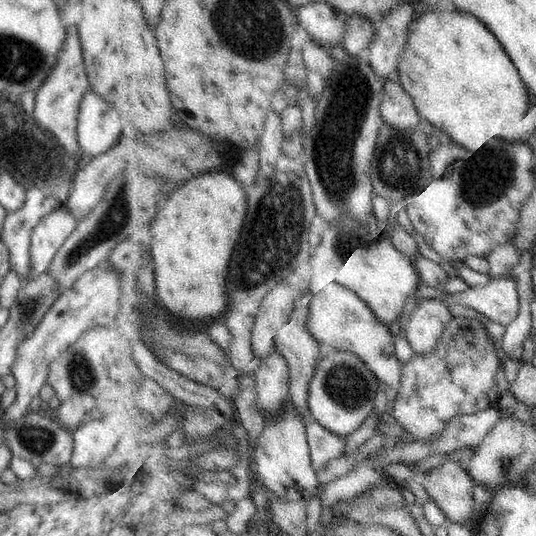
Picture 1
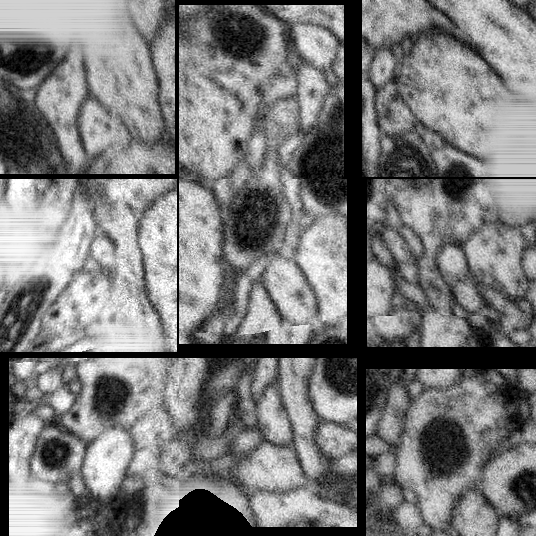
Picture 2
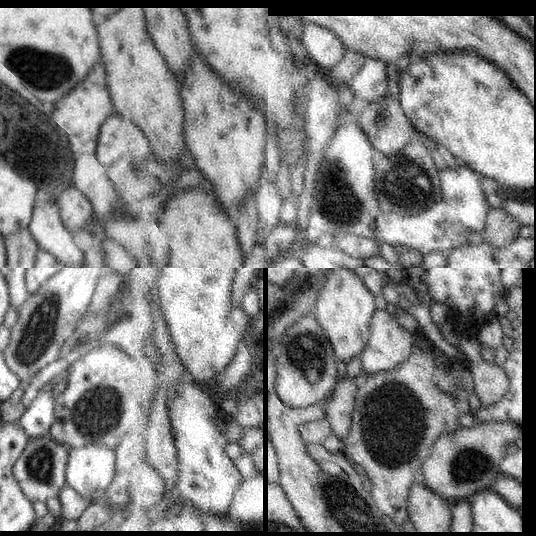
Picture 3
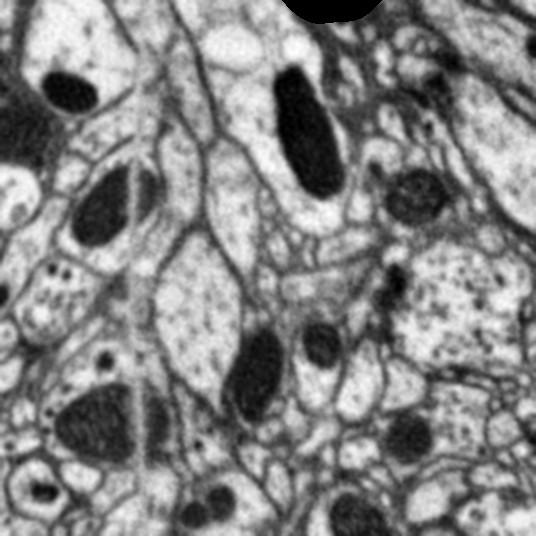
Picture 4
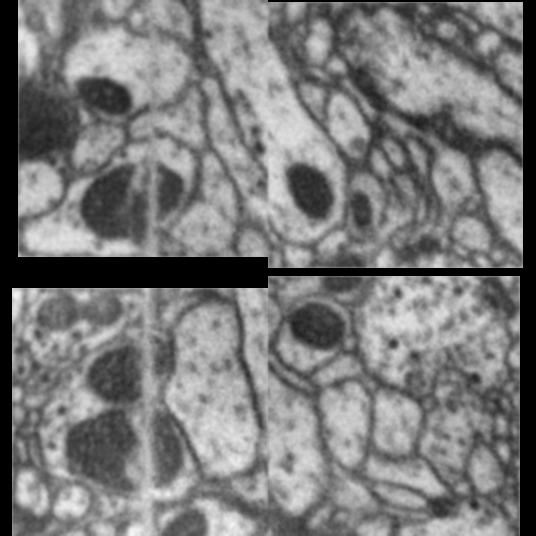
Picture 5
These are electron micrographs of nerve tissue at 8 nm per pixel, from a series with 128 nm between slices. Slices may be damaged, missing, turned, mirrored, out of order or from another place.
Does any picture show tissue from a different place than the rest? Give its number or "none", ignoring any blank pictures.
none

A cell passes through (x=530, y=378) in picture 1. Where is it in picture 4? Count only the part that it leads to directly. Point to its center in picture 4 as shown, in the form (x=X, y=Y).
(x=506, y=431)

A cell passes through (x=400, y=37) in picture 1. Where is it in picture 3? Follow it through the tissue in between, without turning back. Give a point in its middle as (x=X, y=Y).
(x=372, y=85)

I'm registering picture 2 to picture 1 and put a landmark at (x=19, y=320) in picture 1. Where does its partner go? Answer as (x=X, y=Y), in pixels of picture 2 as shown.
(x=8, y=318)

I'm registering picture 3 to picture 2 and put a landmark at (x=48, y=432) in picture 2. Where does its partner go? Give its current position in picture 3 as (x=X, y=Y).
(x=36, y=432)

